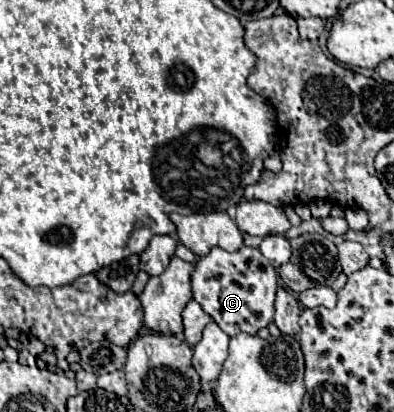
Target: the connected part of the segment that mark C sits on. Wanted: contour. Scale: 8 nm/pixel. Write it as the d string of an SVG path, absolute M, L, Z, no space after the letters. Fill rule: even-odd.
M243 245L241 249L229 253L221 247L213 247L209 255L197 261L191 275L191 285L193 299L229 337L241 331L255 335L261 327L267 327L273 321L277 275L267 259L263 259L259 249Z

